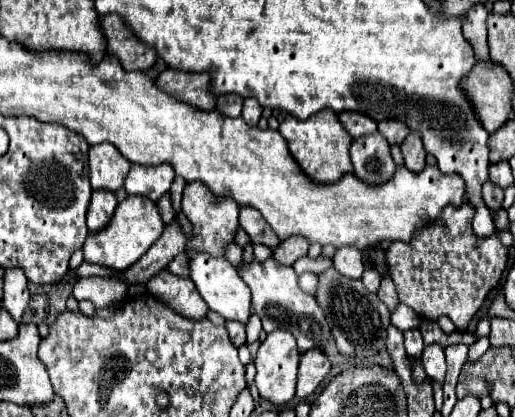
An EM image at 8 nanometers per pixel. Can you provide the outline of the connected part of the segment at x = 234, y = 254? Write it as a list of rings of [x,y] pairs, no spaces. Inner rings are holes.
[[[233,242],[232,244],[225,246],[225,258],[227,258],[233,266],[237,266],[237,264],[241,262],[241,258],[243,258],[243,250]]]

